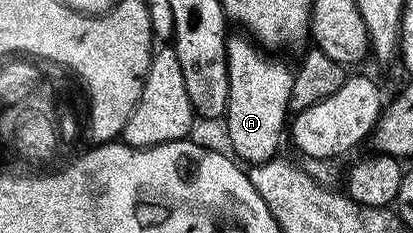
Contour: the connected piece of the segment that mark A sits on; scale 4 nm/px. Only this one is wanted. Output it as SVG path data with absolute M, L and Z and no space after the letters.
M232 34L227 41L227 139L231 142L230 150L244 164L254 165L276 158L278 151L275 150L278 149L279 142L285 139L289 127L293 71L290 66L287 68L275 59L267 59L268 52L262 46L256 45L246 34L238 34Z

